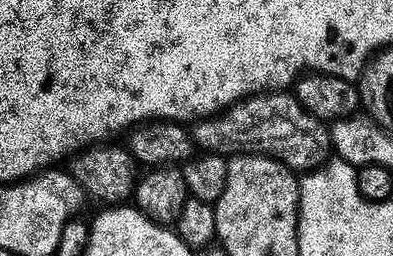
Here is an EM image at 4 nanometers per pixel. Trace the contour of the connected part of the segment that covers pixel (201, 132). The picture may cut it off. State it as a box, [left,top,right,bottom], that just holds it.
[191,92,334,172]

